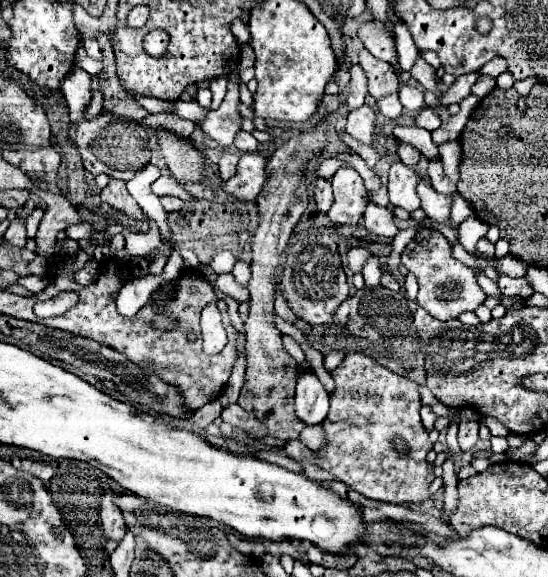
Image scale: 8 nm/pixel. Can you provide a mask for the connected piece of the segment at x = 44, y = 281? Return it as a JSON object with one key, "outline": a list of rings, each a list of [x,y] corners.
{"outline":[[[28,275],[25,277],[19,277],[17,283],[27,288],[27,290],[29,290],[30,292],[37,294],[47,287],[47,285],[50,283],[50,277]]]}

